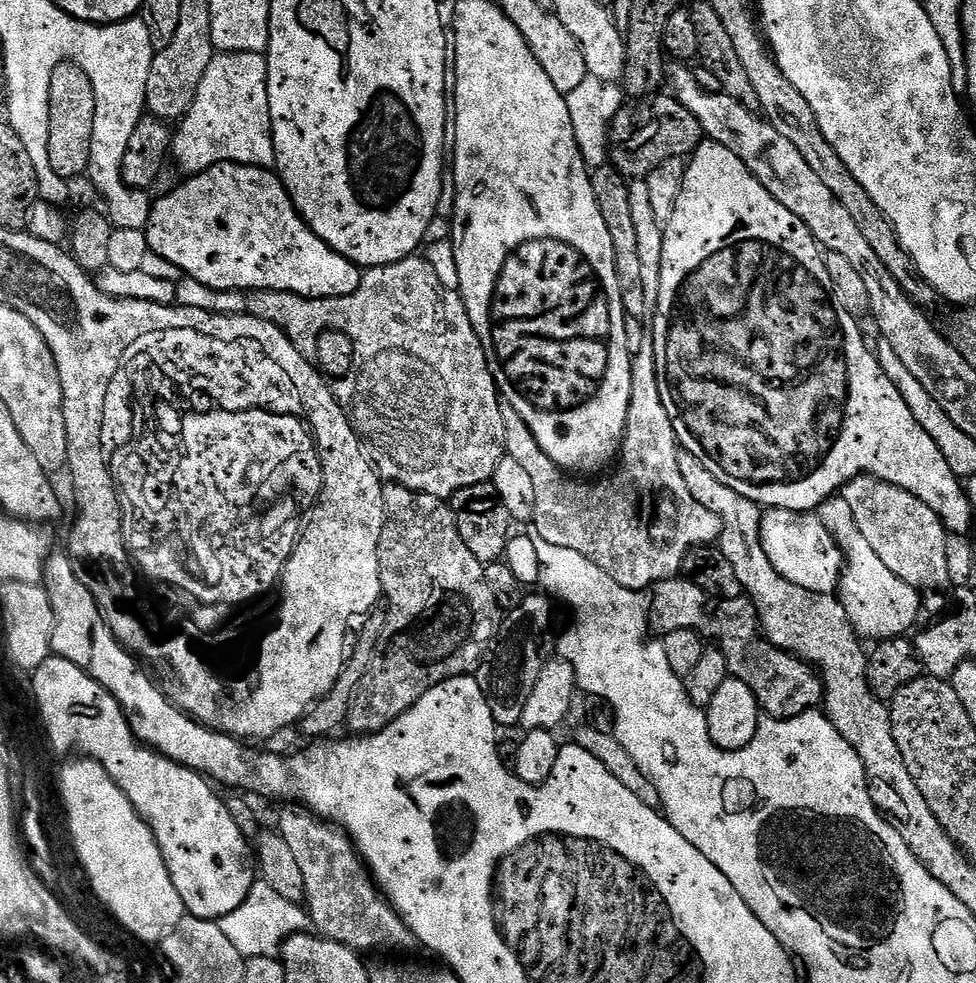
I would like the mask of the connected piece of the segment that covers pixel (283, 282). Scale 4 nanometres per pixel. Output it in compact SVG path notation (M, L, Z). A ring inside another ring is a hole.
M215 164L205 172L188 176L185 181L152 204L146 231L150 251L180 267L187 279L227 292L265 288L309 296L312 300L354 294L354 290L360 288L360 265L338 254L314 234L292 205L292 199L275 171L249 164Z

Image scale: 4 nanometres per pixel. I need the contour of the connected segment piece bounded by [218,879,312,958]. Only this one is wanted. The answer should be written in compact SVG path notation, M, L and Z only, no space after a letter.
M257 879L256 883L252 885L250 894L246 894L246 902L242 902L242 906L238 906L238 910L230 910L230 914L223 916L218 923L222 934L226 934L226 938L230 938L234 950L238 950L238 954L245 958L279 957L285 940L312 928L312 918L301 905L286 902L286 898L282 898L282 894L278 894L278 890L274 890L274 886L270 886L261 879Z

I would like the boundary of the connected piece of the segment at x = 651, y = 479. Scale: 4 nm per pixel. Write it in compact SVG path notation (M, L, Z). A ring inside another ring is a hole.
M646 342L632 362L630 410L613 476L573 478L538 446L530 426L517 412L504 413L507 455L522 462L534 482L535 535L550 546L578 550L578 554L606 570L614 582L637 590L648 590L659 580L669 580L683 569L688 551L720 539L719 518L706 510L686 486L679 460L682 452L662 402L661 375L657 345L655 348L652 342Z

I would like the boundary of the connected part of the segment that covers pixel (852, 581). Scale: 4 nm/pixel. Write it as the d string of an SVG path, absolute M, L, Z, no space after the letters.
M837 494L821 504L816 510L816 515L822 526L826 526L826 530L832 532L832 537L844 550L846 563L844 575L840 578L838 599L843 604L856 635L865 641L879 642L904 636L908 631L911 633L912 623L920 612L921 593L906 582L902 582L898 574L890 571L886 562L882 562L882 558L874 554L870 542L862 538L862 530L858 530L854 522L850 502L846 502L843 495Z

